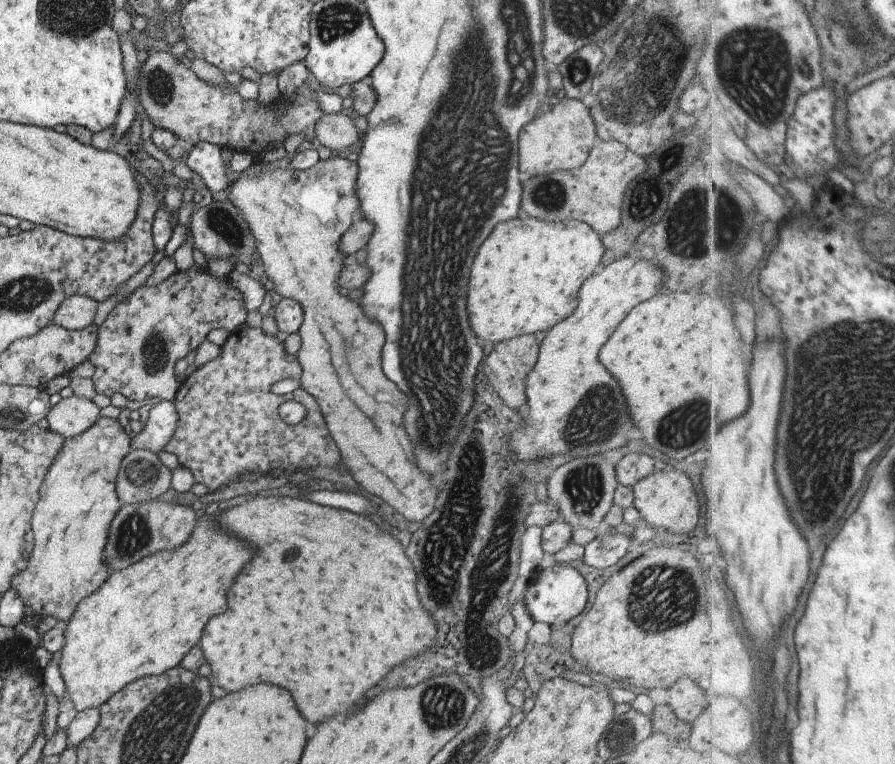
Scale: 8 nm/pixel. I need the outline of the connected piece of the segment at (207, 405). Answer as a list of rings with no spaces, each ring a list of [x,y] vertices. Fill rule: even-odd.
[[[246,324],[235,329],[221,346],[217,358],[206,362],[185,377],[181,386],[172,398],[177,413],[177,422],[171,438],[164,450],[176,456],[178,464],[185,466],[193,474],[195,482],[203,483],[210,493],[235,482],[243,472],[259,472],[261,476],[279,476],[279,470],[285,468],[285,474],[295,472],[289,468],[311,468],[311,466],[335,466],[339,460],[339,452],[335,444],[331,444],[323,416],[313,397],[301,387],[284,395],[271,393],[271,386],[284,378],[299,380],[301,367],[296,355],[285,352],[282,336],[267,336],[260,328],[250,328]],[[287,400],[299,402],[305,408],[305,416],[296,424],[286,424],[277,413],[279,406]]]

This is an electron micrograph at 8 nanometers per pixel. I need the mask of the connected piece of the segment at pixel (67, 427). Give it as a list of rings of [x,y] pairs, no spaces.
[[[71,395],[62,398],[46,414],[49,430],[64,439],[86,431],[99,418],[99,409],[91,399]]]

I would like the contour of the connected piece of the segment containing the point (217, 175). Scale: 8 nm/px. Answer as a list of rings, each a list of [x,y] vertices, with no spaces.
[[[201,142],[186,146],[186,152],[182,162],[188,169],[204,180],[212,194],[223,195],[235,175],[230,173],[228,166],[222,164],[219,148],[214,144]]]

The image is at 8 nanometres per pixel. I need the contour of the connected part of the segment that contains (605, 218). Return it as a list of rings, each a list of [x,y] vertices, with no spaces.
[[[607,141],[599,144],[598,148],[593,147],[587,155],[587,160],[575,170],[545,173],[529,178],[525,184],[521,184],[521,208],[527,216],[540,221],[581,221],[590,226],[599,237],[611,232],[620,223],[619,210],[623,194],[630,180],[633,180],[639,173],[645,170],[646,164],[643,157],[638,157],[622,144],[615,144],[615,141]]]

